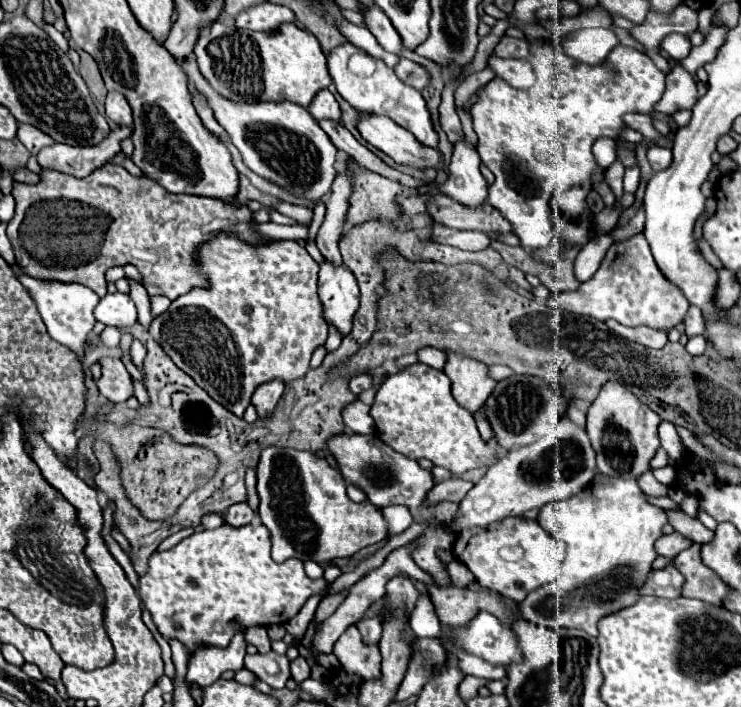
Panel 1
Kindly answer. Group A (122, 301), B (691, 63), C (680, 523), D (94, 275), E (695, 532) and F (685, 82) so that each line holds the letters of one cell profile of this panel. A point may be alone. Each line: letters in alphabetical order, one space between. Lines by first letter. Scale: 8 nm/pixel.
A
B
C E
D
F

